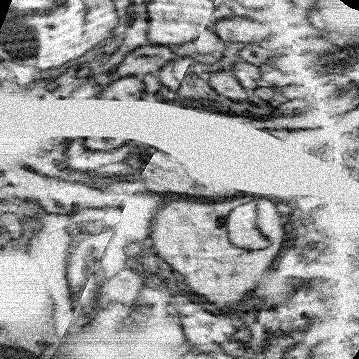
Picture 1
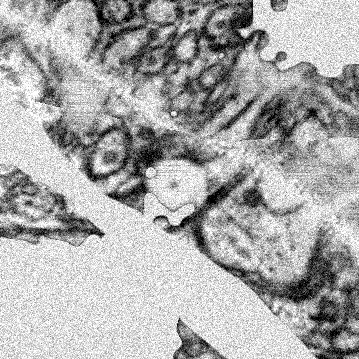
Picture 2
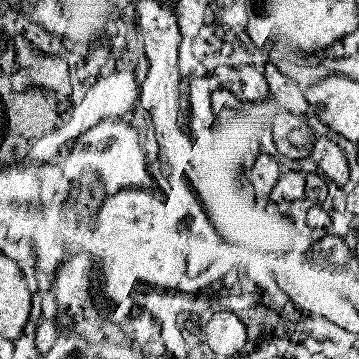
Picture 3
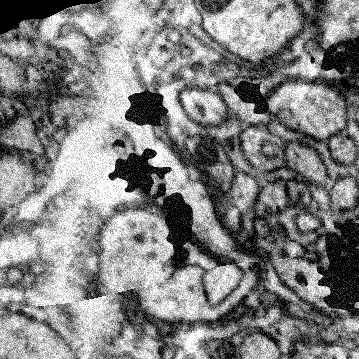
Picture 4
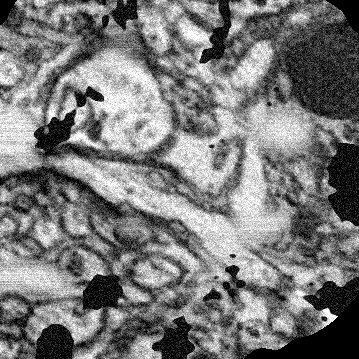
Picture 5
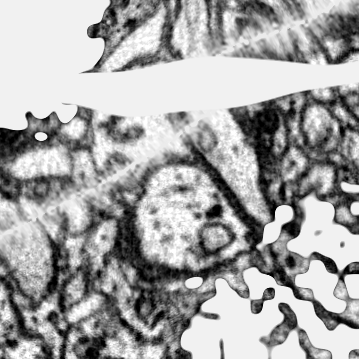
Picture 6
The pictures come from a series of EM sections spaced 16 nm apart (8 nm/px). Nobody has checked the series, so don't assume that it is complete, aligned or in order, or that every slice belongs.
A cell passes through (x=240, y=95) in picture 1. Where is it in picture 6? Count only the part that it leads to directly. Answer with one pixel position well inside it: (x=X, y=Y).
(x=293, y=165)

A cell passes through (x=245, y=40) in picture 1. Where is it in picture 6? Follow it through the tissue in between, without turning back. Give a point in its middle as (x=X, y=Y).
(x=354, y=147)

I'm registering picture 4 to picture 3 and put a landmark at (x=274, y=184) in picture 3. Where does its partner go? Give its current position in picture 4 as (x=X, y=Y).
(x=256, y=201)

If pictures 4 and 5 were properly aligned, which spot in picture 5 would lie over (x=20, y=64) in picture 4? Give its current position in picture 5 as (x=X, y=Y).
(x=341, y=230)

